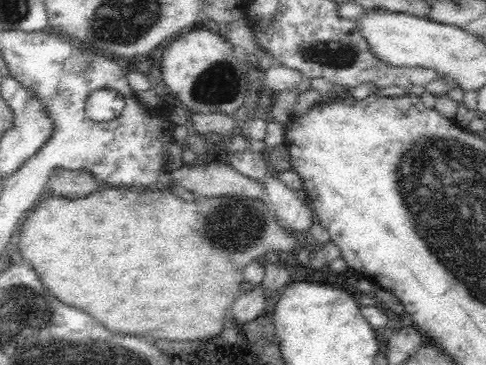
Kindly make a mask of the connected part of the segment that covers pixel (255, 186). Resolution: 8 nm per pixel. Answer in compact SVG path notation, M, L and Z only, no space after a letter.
M215 160L208 164L182 166L170 173L174 184L192 192L197 199L212 197L246 197L266 201L264 186L240 175L225 162Z

